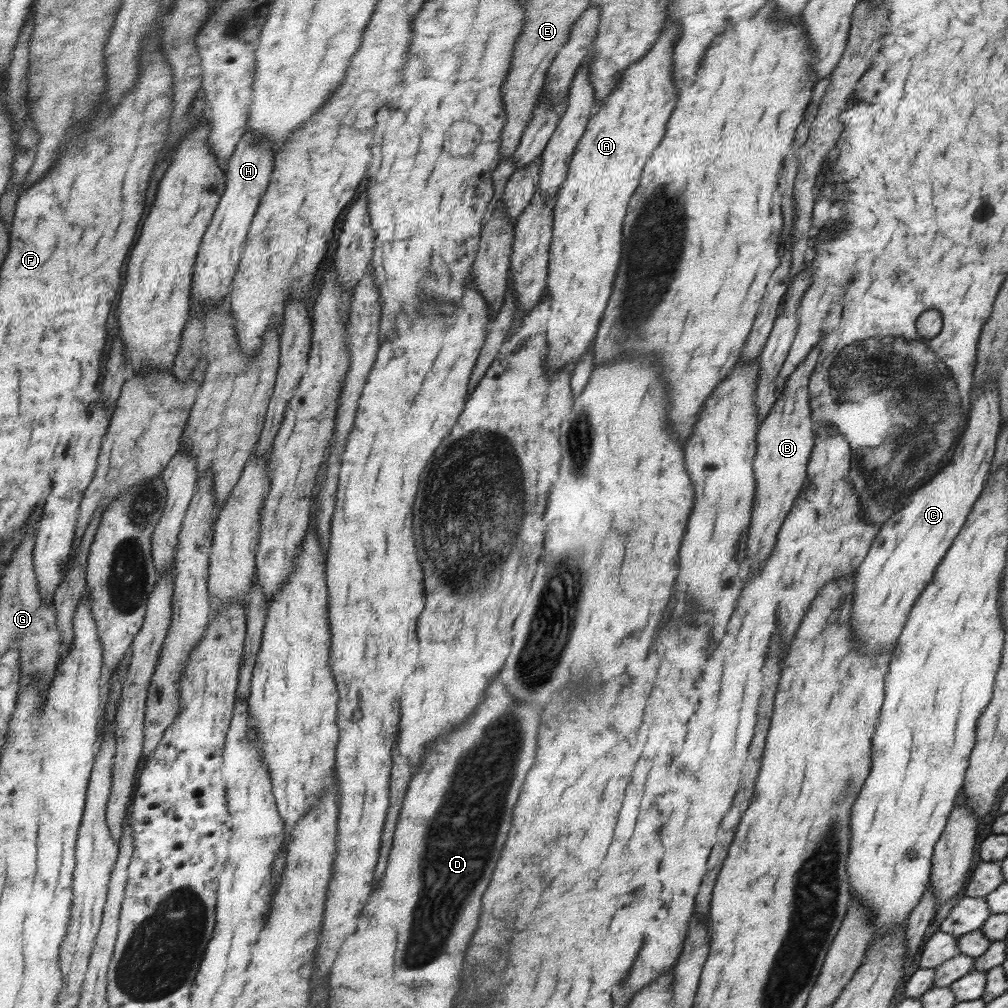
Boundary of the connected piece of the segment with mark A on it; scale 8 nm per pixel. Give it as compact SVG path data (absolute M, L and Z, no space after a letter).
M668 22L659 34L652 48L641 58L622 70L619 84L603 100L598 112L587 123L587 133L579 142L571 158L567 178L557 190L553 207L554 233L551 242L550 265L547 273L548 296L551 298L550 321L548 322L548 370L555 373L566 364L580 361L601 324L602 314L606 310L614 278L618 274L620 250L622 250L622 222L628 212L628 200L638 188L640 174L654 148L664 138L666 122L676 104L676 86L672 78L672 50L680 38L680 24Z

